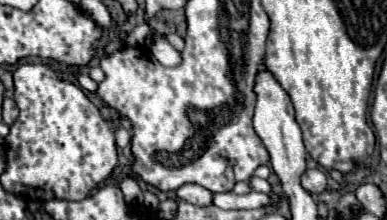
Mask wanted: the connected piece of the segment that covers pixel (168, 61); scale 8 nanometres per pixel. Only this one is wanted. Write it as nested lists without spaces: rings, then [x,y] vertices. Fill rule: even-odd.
[[[162,36],[150,46],[154,58],[162,64],[162,66],[178,66],[182,62],[182,54],[178,50],[174,50]]]

